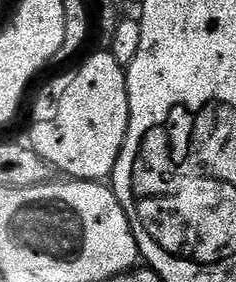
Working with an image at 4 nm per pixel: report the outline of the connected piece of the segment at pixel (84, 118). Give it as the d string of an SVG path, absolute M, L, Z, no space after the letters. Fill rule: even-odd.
M110 51L95 52L80 68L59 76L51 84L51 89L40 98L31 112L31 140L29 146L56 173L64 172L64 177L76 180L103 182L115 169L125 134L129 130L129 90L124 65L111 56Z

